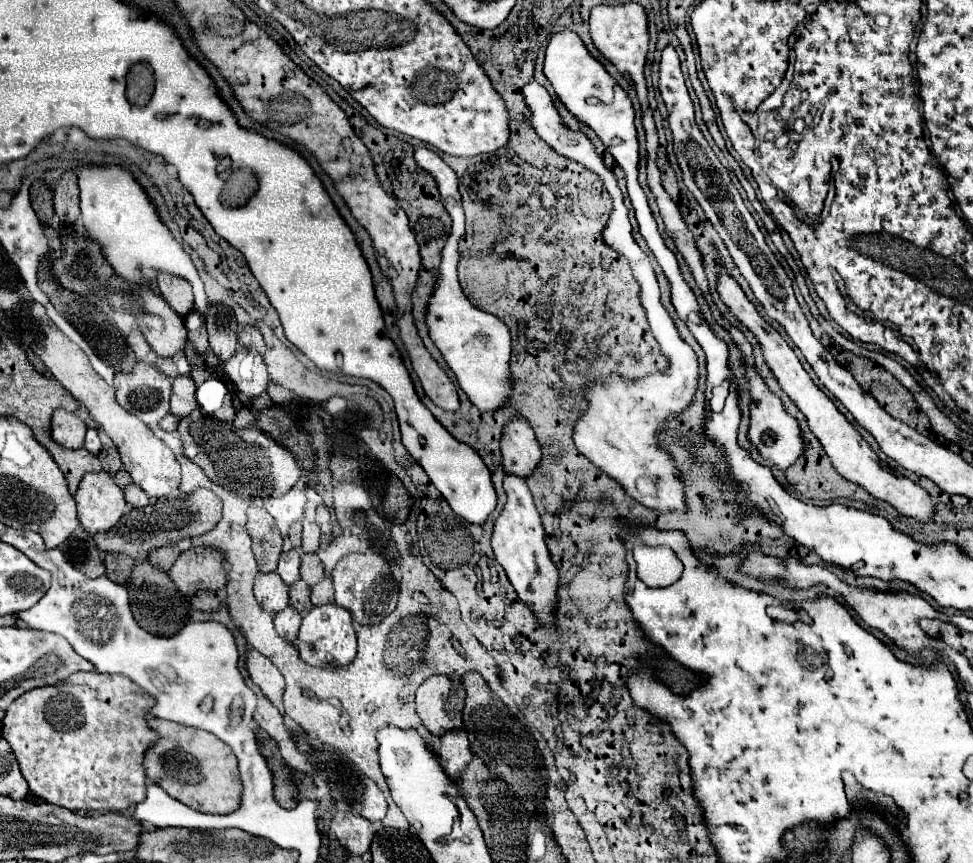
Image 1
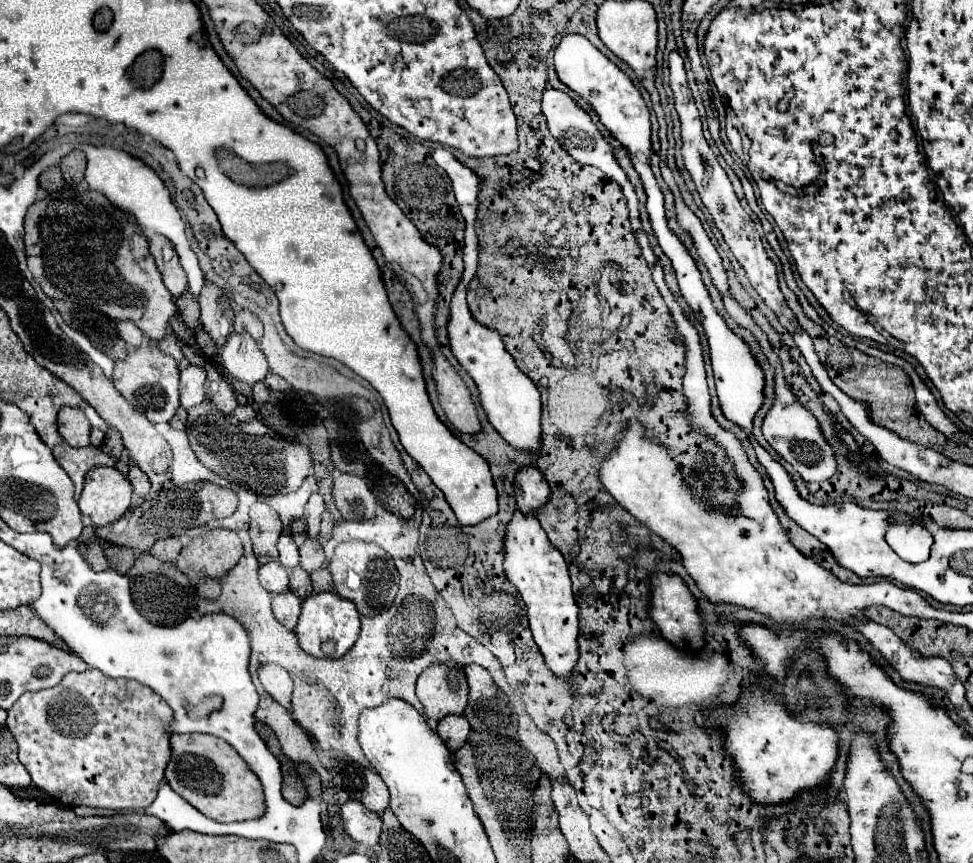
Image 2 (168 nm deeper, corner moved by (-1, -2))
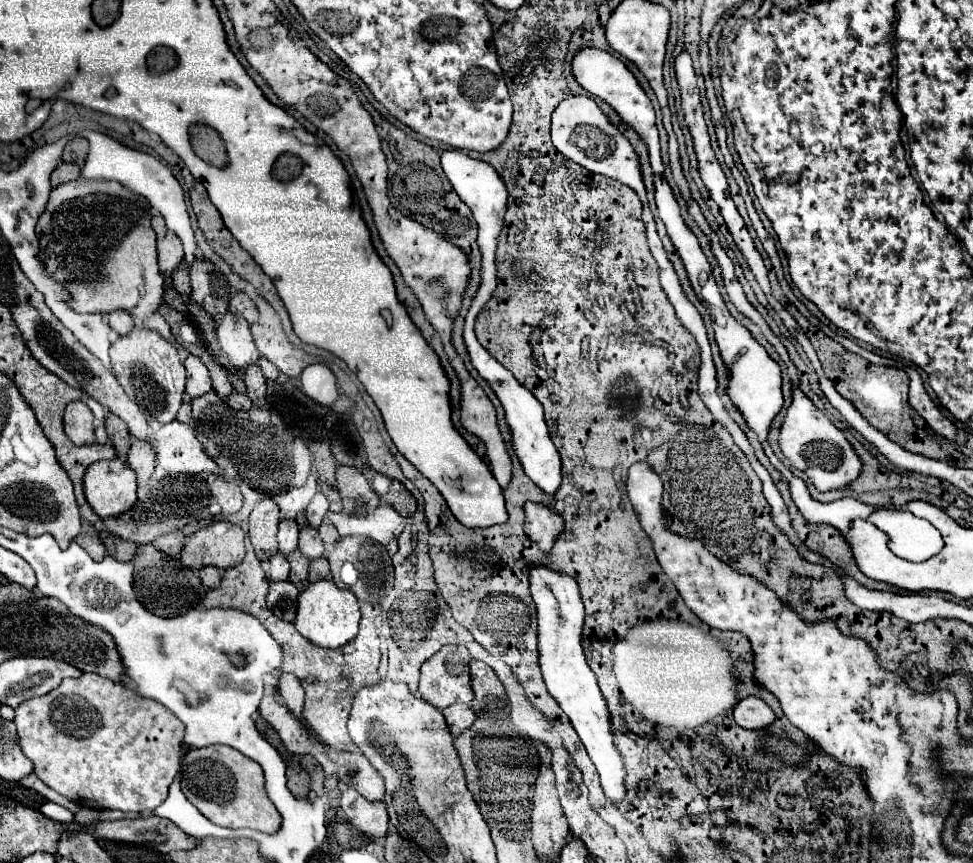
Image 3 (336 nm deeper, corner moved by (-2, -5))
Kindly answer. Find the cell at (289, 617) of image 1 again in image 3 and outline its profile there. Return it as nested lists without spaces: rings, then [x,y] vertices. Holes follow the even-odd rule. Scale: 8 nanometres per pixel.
[[[291,581],[269,583],[267,607],[275,617],[291,623],[295,621],[295,615],[297,615],[297,597],[299,597],[299,589],[295,589]]]

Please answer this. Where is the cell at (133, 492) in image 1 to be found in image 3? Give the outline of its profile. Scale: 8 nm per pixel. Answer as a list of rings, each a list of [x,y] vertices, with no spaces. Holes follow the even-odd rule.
[[[133,441],[127,461],[129,461],[131,469],[137,473],[139,485],[149,481],[149,477],[153,475],[153,469],[155,469],[155,451],[147,441]]]

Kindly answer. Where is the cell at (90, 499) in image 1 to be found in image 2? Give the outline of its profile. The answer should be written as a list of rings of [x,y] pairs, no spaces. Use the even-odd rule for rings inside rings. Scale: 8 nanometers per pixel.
[[[96,466],[86,474],[78,506],[84,516],[92,518],[94,526],[104,526],[124,516],[130,508],[130,498],[130,480],[120,470]]]

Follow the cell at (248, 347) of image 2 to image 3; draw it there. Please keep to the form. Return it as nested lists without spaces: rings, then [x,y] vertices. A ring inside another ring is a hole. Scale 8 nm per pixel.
[[[231,313],[217,317],[217,339],[221,349],[237,369],[247,369],[261,357],[253,343],[249,323],[243,317],[235,317]]]

